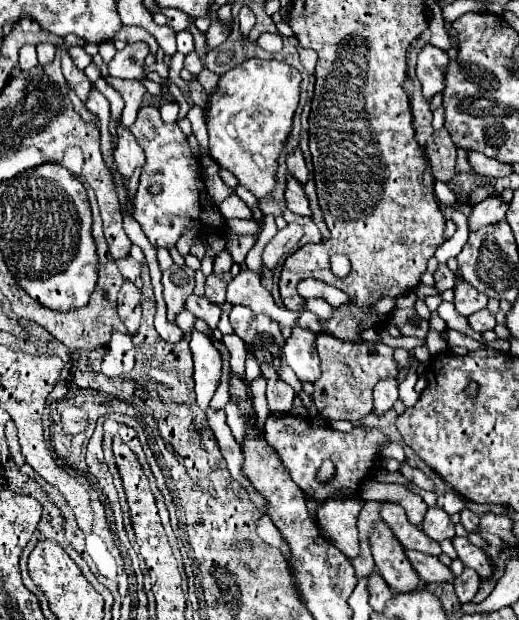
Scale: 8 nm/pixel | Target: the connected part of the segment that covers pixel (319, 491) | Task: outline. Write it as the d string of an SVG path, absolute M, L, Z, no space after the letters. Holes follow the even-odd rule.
M270 413L264 425L266 441L280 453L282 461L286 463L292 479L298 483L298 487L316 501L330 499L336 491L354 495L360 491L362 483L368 479L374 479L378 473L378 461L380 461L380 447L390 443L384 431L374 427L362 427L356 425L350 433L336 431L326 425L314 423L310 417L292 417L296 413ZM324 459L332 459L336 465L336 475L330 483L322 485L316 481L316 471L322 465ZM358 477L358 481L354 481Z

